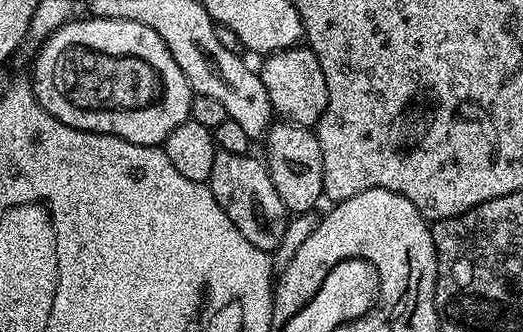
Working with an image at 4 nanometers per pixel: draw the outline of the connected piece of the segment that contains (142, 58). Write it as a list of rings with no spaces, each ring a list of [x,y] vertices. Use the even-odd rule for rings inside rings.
[[[73,18],[43,41],[35,60],[33,87],[37,102],[53,118],[86,132],[104,132],[150,148],[163,141],[186,122],[191,114],[191,83],[181,74],[181,66],[169,54],[169,46],[149,26],[138,22]]]

